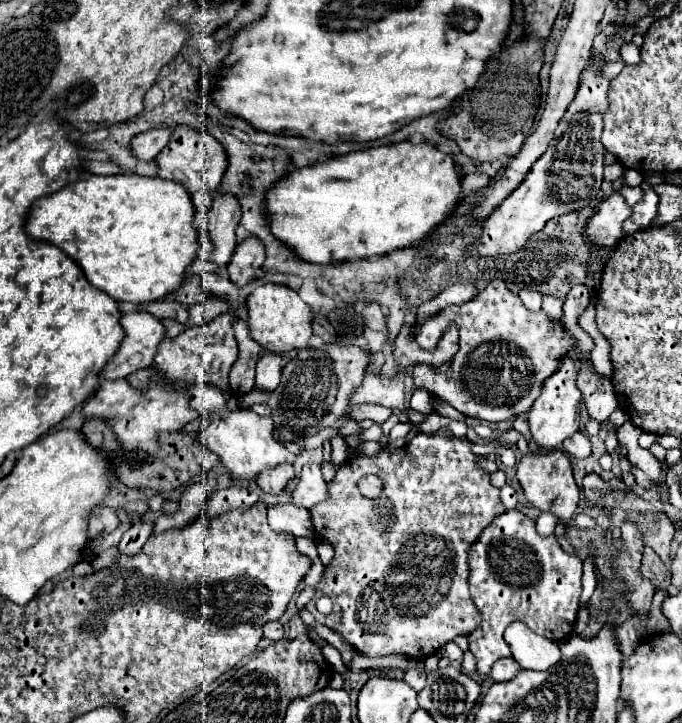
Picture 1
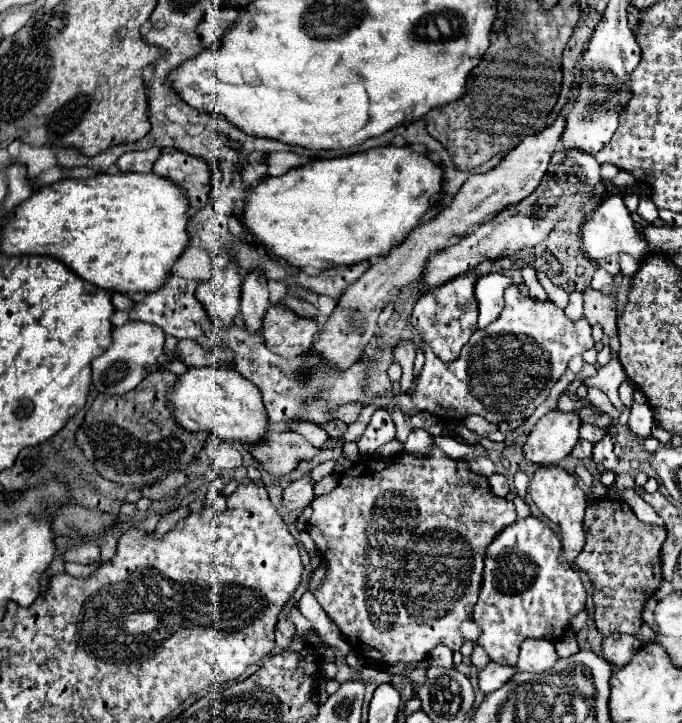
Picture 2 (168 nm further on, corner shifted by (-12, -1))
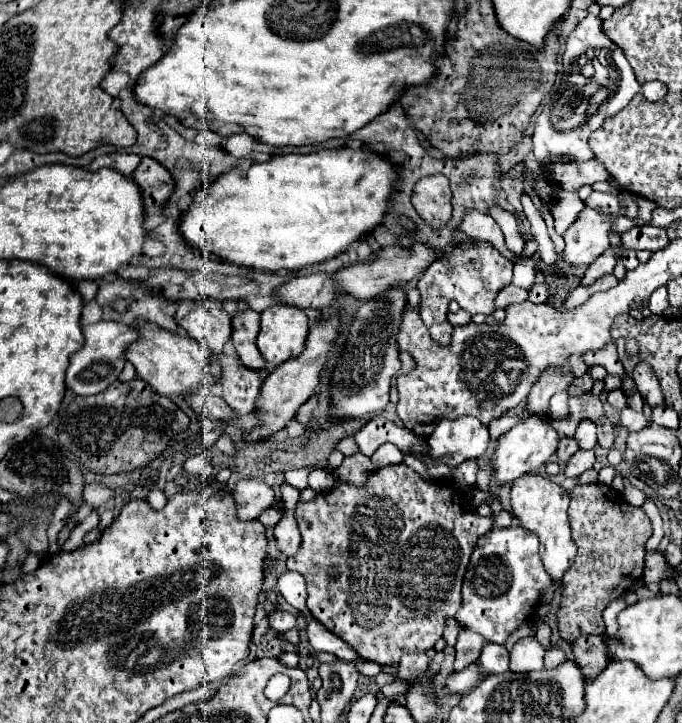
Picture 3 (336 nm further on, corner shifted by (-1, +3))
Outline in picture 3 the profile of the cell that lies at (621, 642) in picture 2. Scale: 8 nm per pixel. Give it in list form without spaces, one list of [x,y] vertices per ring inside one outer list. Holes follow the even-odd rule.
[[[583,635],[573,643],[575,663],[583,669],[587,679],[595,679],[609,663],[609,655],[605,655],[605,637],[601,635]]]

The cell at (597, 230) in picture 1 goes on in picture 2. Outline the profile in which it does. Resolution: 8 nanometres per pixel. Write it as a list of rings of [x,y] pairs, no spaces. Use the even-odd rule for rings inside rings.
[[[620,195],[604,197],[602,203],[590,215],[590,221],[586,219],[582,223],[580,231],[582,231],[582,251],[590,261],[600,261],[604,257],[616,255],[616,253],[628,253],[636,261],[640,261],[644,255],[648,255],[648,241],[644,237],[644,231],[634,229],[634,221],[630,217],[630,211],[626,209],[624,199]]]

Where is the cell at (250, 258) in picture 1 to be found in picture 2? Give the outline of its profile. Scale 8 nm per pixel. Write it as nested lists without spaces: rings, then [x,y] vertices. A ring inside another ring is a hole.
[[[250,271],[242,283],[242,319],[248,331],[258,333],[262,329],[262,319],[270,307],[266,279],[260,271]]]

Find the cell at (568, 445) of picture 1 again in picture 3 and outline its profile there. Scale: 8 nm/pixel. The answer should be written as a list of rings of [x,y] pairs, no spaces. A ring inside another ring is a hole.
[[[563,437],[561,441],[559,441],[559,449],[557,449],[557,459],[561,461],[561,463],[567,463],[573,455],[575,455],[575,451],[579,449],[579,445],[577,445],[577,441],[573,439],[573,437]]]

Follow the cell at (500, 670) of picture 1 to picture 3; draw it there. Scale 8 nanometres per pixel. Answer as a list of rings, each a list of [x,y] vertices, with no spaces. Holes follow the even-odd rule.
[[[473,663],[473,665],[469,665],[467,669],[453,673],[453,675],[445,681],[445,687],[447,687],[447,691],[451,691],[451,693],[465,693],[465,691],[471,691],[473,687],[477,687],[481,679],[483,679],[483,673],[481,673],[479,665]]]

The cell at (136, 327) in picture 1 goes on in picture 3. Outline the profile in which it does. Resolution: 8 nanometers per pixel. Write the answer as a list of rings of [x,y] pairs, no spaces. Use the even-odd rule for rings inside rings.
[[[99,321],[93,325],[83,327],[85,335],[85,347],[71,355],[71,365],[67,369],[67,387],[75,391],[75,395],[97,395],[105,391],[107,385],[115,383],[119,379],[119,373],[123,371],[127,359],[125,353],[139,339],[139,331],[125,323],[113,323],[113,321]]]

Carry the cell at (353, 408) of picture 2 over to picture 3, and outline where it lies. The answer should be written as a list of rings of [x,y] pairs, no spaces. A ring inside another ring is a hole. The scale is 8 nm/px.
[[[313,395],[303,407],[299,407],[299,411],[297,411],[297,421],[301,421],[301,423],[309,423],[311,421],[311,417],[313,417],[313,409],[317,407],[317,395]]]

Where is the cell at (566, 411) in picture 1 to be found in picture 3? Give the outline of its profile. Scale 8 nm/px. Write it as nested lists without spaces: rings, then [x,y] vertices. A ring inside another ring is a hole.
[[[527,415],[519,425],[515,425],[497,439],[497,451],[491,457],[497,483],[513,483],[523,473],[537,471],[557,451],[557,443],[559,443],[559,433],[553,429],[547,415]]]

